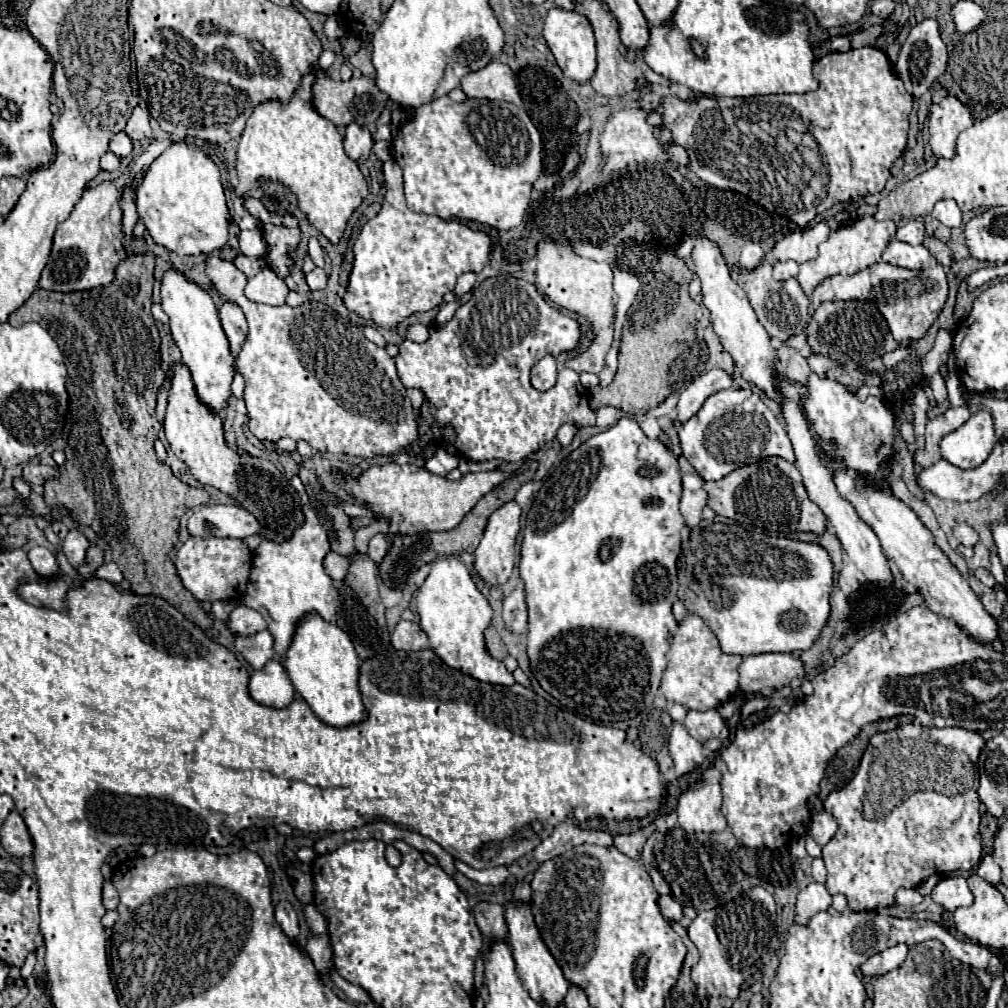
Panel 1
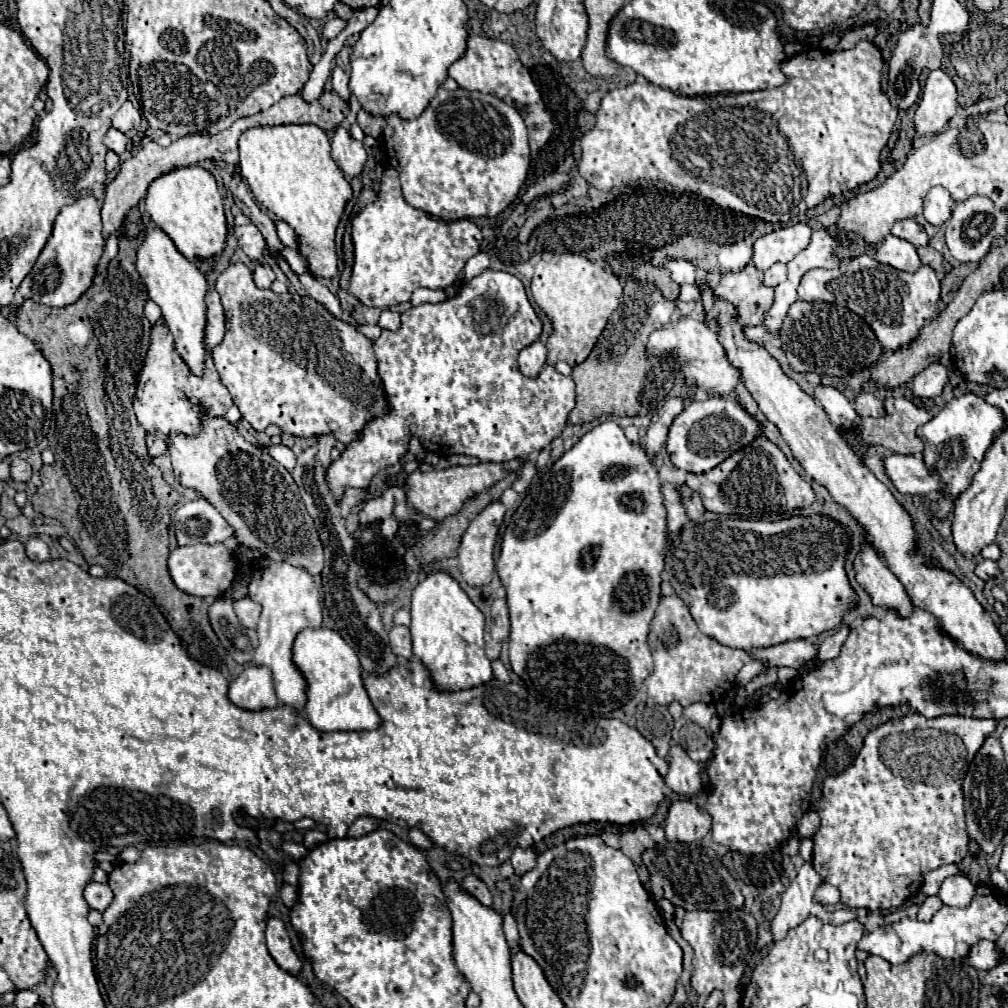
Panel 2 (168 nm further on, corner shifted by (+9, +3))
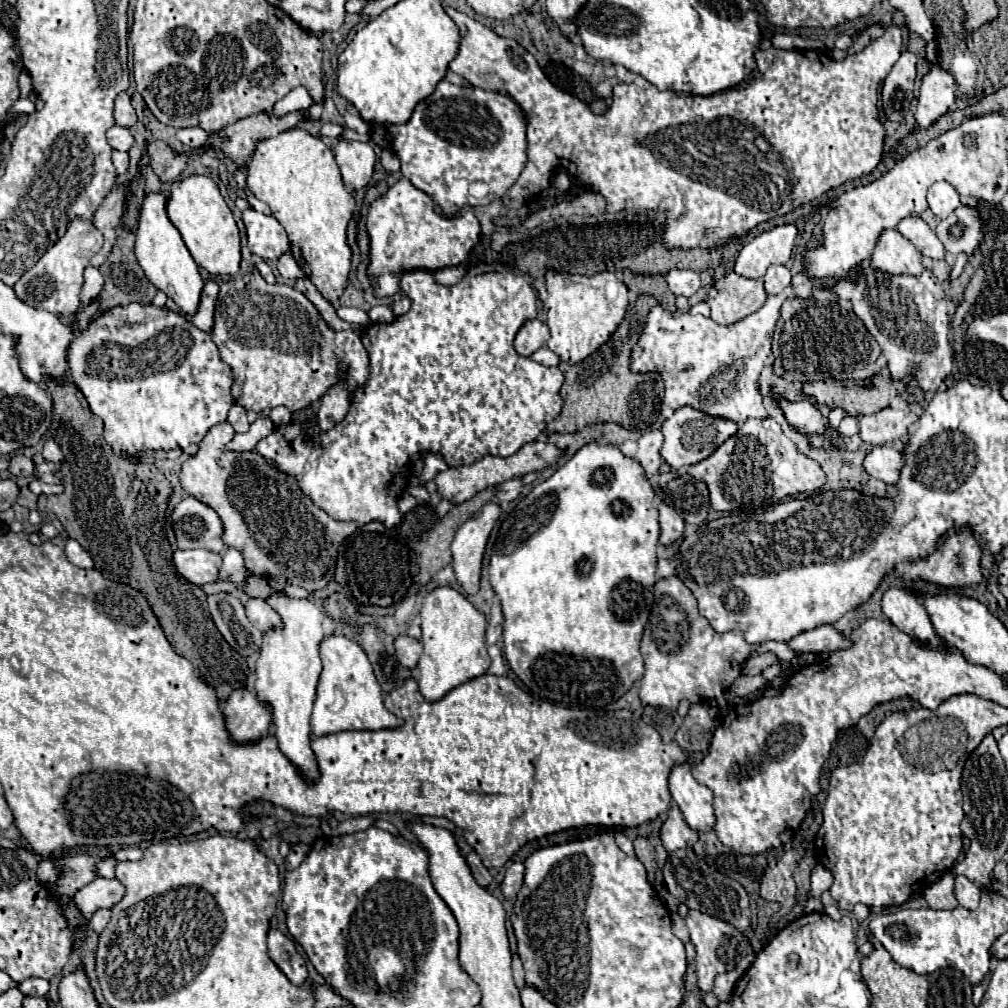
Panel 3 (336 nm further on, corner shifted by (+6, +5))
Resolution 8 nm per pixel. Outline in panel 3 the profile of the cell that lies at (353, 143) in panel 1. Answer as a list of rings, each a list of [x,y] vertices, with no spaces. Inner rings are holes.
[[[339,139],[333,153],[343,181],[349,183],[353,189],[363,189],[369,183],[375,167],[375,151],[371,149],[371,145]]]

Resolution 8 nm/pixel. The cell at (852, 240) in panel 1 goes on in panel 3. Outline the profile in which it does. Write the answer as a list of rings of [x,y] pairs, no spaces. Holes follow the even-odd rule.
[[[793,289],[767,297],[767,303],[743,321],[721,327],[703,315],[683,313],[673,317],[669,311],[655,307],[647,315],[645,331],[631,355],[631,369],[639,373],[659,371],[665,381],[665,405],[679,409],[691,405],[715,417],[727,417],[743,425],[747,419],[767,417],[757,391],[759,373],[771,353],[771,337],[781,317],[785,299],[795,297]]]

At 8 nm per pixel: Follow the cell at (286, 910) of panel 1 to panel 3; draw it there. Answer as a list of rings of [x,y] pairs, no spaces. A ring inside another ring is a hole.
[[[269,929],[269,957],[293,985],[303,985],[303,981],[307,979],[305,959],[297,955],[295,943],[279,929]]]

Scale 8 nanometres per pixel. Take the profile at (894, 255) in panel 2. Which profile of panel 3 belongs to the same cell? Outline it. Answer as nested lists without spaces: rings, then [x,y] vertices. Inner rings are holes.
[[[887,229],[881,233],[871,265],[893,275],[919,275],[923,271],[921,253],[897,229]]]

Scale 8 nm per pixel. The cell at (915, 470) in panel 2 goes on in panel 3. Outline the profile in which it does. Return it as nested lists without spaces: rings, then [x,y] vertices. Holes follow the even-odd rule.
[[[881,445],[881,447],[875,447],[865,457],[863,467],[871,477],[877,477],[877,479],[885,481],[887,485],[895,485],[899,481],[903,463],[905,463],[905,459],[899,449],[895,449],[891,445]]]

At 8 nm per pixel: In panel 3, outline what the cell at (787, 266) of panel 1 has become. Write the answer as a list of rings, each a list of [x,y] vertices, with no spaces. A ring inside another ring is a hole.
[[[771,265],[763,277],[767,295],[781,293],[791,283],[791,271],[785,265]]]

